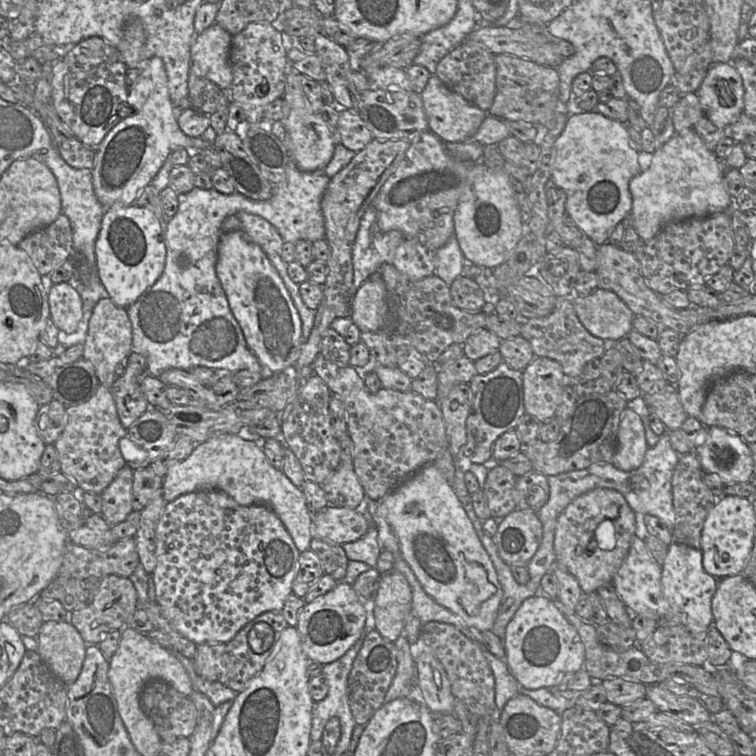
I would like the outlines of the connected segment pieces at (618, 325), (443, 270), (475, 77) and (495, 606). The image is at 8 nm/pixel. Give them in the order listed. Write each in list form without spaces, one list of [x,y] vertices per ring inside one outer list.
[[[596,289],[587,296],[573,295],[576,315],[593,336],[604,341],[617,341],[632,331],[634,314],[612,291]]]
[[[453,234],[448,241],[436,251],[434,275],[450,285],[461,276],[463,266],[469,262],[463,256],[458,241]]]
[[[466,40],[438,62],[435,74],[448,88],[487,111],[496,94],[495,55],[482,44]]]
[[[434,464],[427,466],[422,473],[409,481],[401,483],[393,490],[390,490],[390,492],[385,497],[379,500],[381,501],[380,514],[386,518],[387,522],[394,531],[399,542],[401,555],[404,561],[412,569],[423,590],[438,604],[459,616],[469,627],[476,628],[481,632],[491,630],[501,603],[502,588],[498,581],[493,563],[486,550],[484,549],[480,539],[478,538],[474,526],[468,518],[467,513],[463,508],[463,505],[461,504],[451,485],[447,482],[439,469]]]

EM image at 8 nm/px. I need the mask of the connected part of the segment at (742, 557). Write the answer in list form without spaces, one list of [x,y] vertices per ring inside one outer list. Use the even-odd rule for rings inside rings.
[[[738,496],[723,497],[707,514],[700,539],[702,565],[717,580],[743,572],[755,535],[755,513],[750,501]]]

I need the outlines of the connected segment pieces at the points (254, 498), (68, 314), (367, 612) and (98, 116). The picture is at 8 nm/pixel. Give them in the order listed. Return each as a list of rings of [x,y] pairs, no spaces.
[[[221,434],[198,444],[182,461],[175,462],[163,476],[162,497],[167,501],[197,490],[219,490],[231,496],[240,505],[265,504],[280,518],[297,549],[310,548],[312,518],[306,497],[280,470],[273,467],[262,448],[238,434]]]
[[[68,282],[51,285],[48,290],[50,318],[56,327],[73,333],[83,316],[83,301],[77,288]]]
[[[339,581],[324,595],[305,602],[298,614],[296,628],[309,660],[325,665],[343,656],[363,636],[364,631],[374,629],[372,603],[364,602],[351,584]]]
[[[101,37],[83,39],[52,64],[52,105],[86,146],[97,148],[108,132],[132,113],[127,103],[127,66],[120,52]]]

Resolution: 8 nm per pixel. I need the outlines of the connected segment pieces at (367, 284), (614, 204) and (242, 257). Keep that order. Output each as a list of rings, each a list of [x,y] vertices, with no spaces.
[[[373,274],[355,291],[350,317],[361,332],[385,332],[387,307],[384,281]]]
[[[596,112],[571,113],[554,146],[550,180],[566,193],[566,214],[596,245],[607,243],[613,228],[631,211],[629,181],[640,173],[638,152],[630,146],[626,128],[622,123]]]
[[[241,230],[223,233],[218,245],[216,274],[232,314],[242,329],[246,344],[258,359],[261,368],[267,367],[273,373],[278,373],[293,366],[300,355],[302,322],[282,278],[263,249],[247,239]]]

